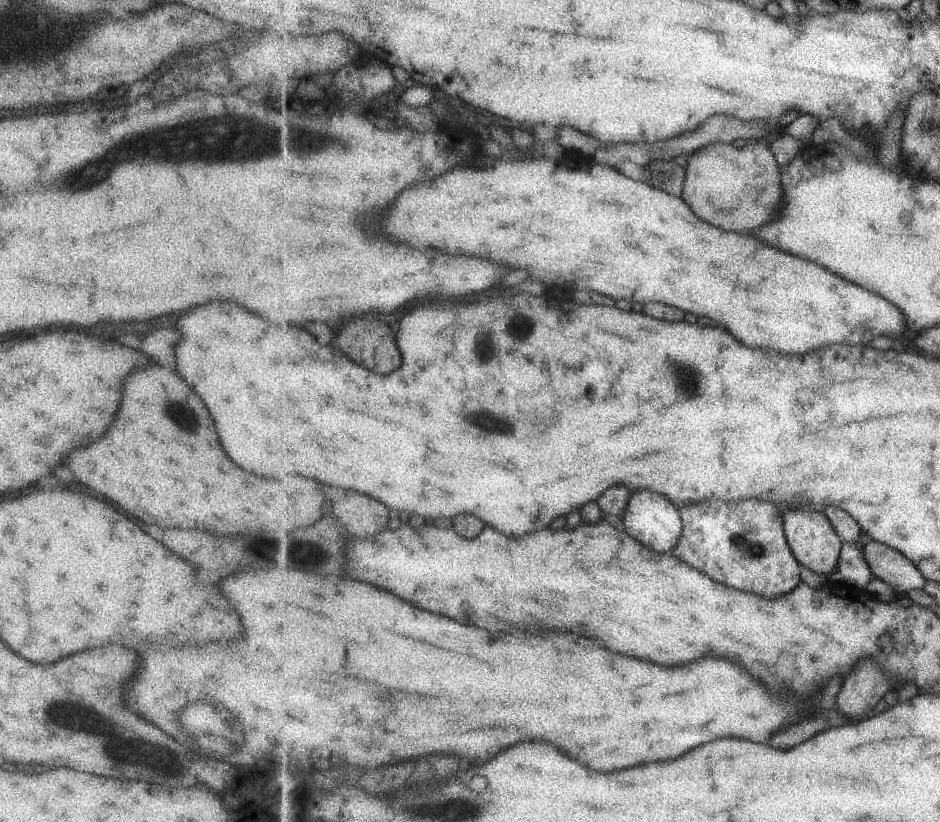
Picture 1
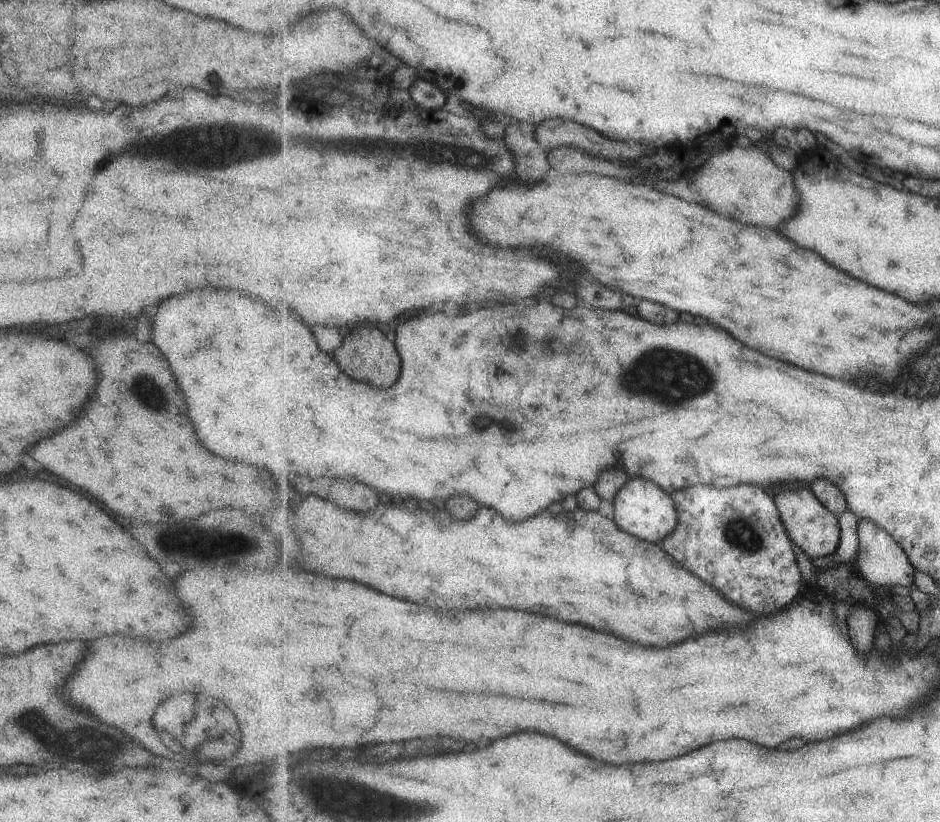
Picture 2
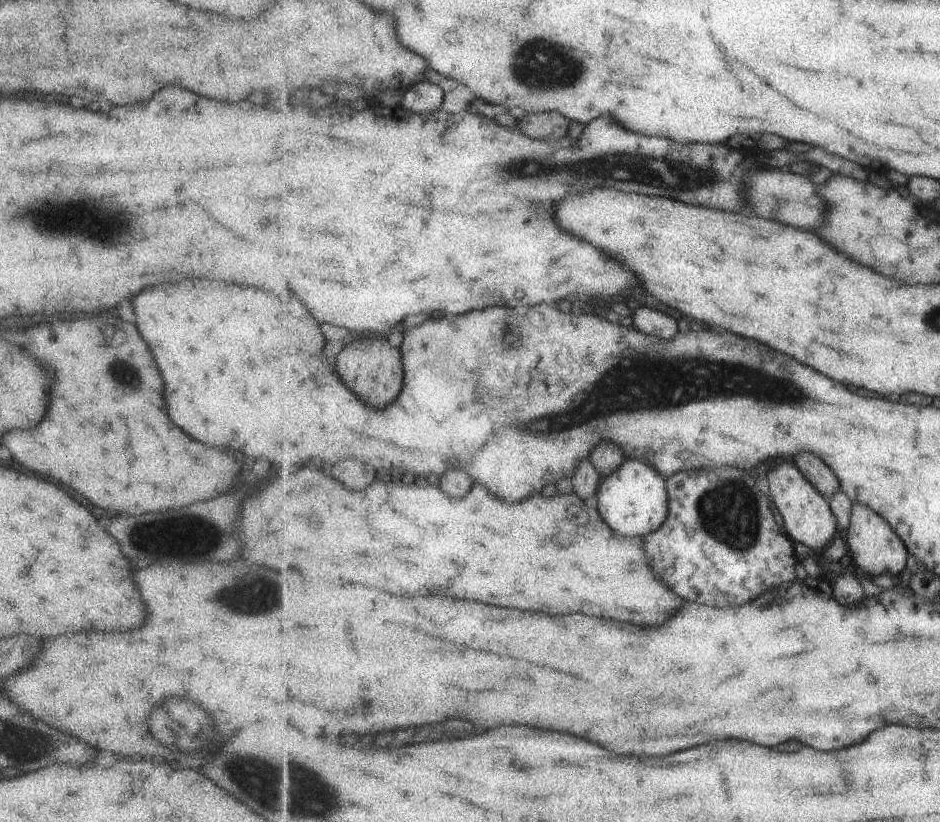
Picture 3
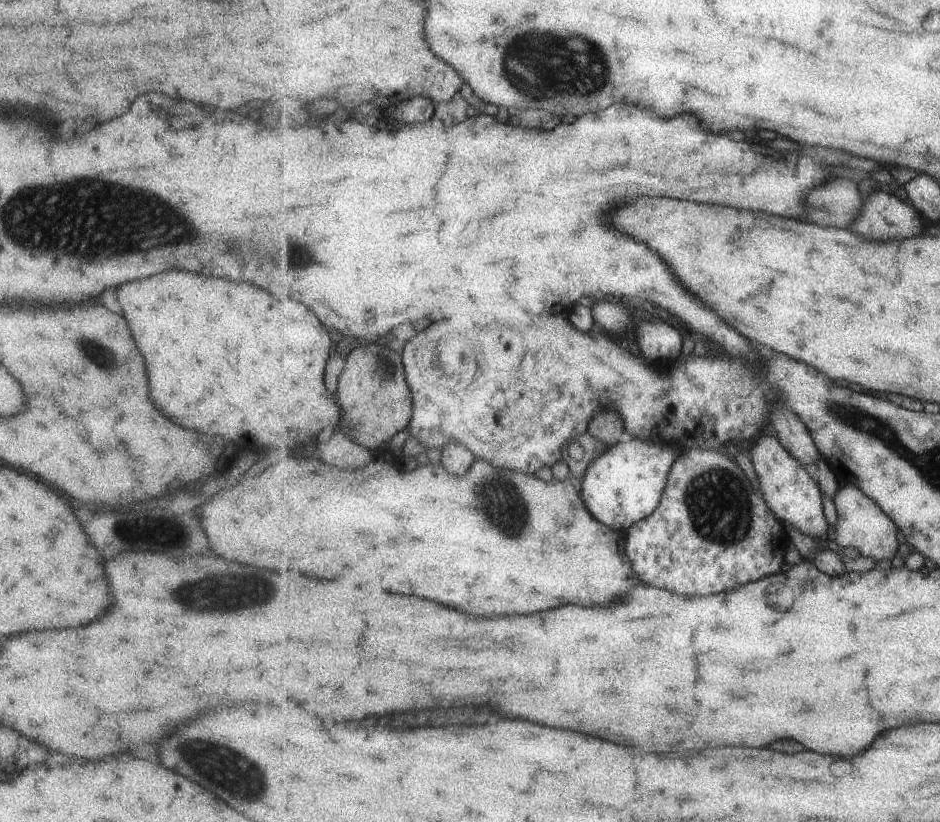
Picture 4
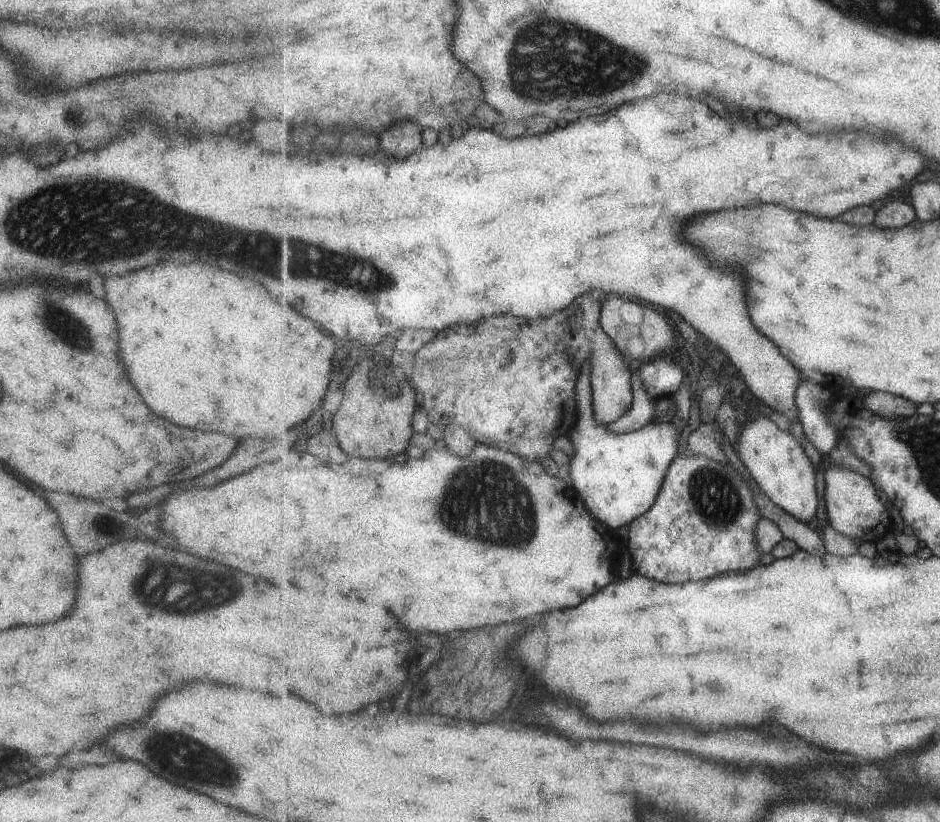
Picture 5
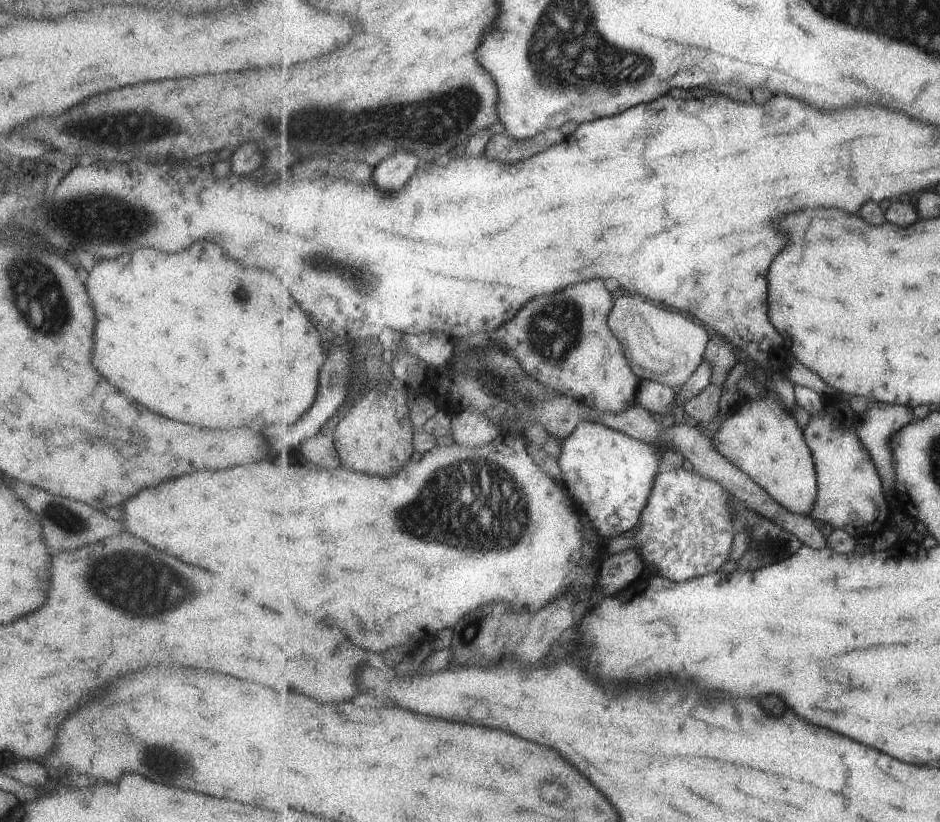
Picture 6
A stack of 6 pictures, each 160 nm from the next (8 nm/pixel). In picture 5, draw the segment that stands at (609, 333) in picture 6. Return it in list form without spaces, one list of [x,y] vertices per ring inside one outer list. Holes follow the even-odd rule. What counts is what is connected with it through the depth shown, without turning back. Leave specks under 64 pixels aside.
[[[589,294],[577,298],[567,310],[555,312],[551,318],[531,320],[531,326],[539,330],[539,334],[547,334],[547,338],[557,338],[557,341],[569,342],[573,352],[574,362],[578,371],[585,360],[589,360],[592,368],[592,388],[594,391],[595,419],[608,427],[619,421],[634,405],[634,387],[632,372],[625,364],[620,348],[615,344],[611,335],[601,324],[602,302],[593,302]]]

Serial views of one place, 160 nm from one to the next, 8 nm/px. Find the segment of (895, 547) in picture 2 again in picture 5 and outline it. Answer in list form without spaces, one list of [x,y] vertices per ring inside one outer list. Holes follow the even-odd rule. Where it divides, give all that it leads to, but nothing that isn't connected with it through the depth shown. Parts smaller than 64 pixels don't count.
[[[842,465],[825,470],[824,499],[828,510],[828,521],[840,534],[847,534],[850,538],[859,538],[864,542],[879,540],[892,532],[894,523],[887,513],[887,506],[883,504],[875,482],[869,476],[862,476],[850,468]]]

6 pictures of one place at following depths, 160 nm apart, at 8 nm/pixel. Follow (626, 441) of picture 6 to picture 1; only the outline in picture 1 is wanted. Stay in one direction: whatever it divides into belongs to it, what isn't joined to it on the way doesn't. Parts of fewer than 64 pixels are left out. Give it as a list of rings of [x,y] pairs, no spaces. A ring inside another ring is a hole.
[[[649,490],[635,492],[633,498],[630,498],[630,504],[624,514],[625,531],[636,538],[641,544],[653,549],[659,553],[672,553],[672,550],[679,544],[679,539],[684,531],[684,522],[682,514],[679,514],[679,508],[669,502],[667,498],[659,494],[651,494]]]

